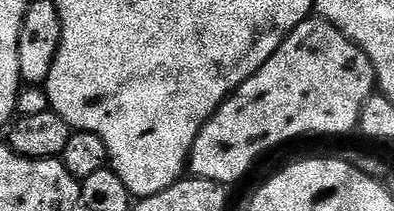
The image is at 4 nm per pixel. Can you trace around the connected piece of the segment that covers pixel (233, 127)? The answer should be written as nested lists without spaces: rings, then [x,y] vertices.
[[[321,17],[305,19],[282,42],[280,49],[264,61],[264,65],[248,81],[224,100],[216,113],[200,129],[196,141],[190,150],[188,171],[193,178],[216,181],[231,185],[242,179],[250,171],[250,166],[265,151],[286,143],[289,139],[298,139],[301,135],[346,135],[357,128],[360,113],[364,105],[375,94],[376,80],[374,67],[368,57],[340,29],[336,29]]]

